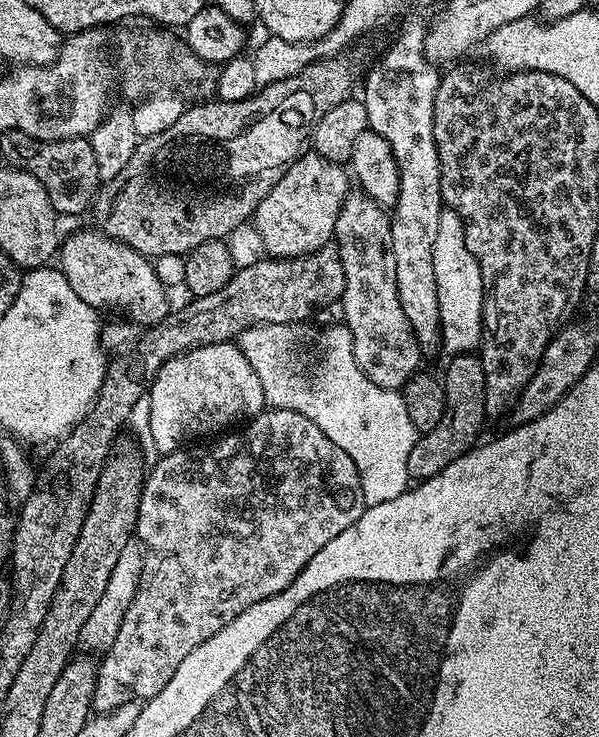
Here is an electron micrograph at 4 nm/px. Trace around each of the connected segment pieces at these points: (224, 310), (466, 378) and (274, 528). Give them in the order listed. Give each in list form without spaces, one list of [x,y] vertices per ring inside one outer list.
[[[325,246],[308,256],[291,256],[288,260],[263,259],[245,268],[244,265],[237,267],[231,282],[222,286],[222,290],[189,299],[189,304],[177,316],[176,313],[170,314],[162,323],[151,325],[145,331],[148,333],[135,341],[134,346],[140,350],[140,360],[132,360],[132,364],[120,372],[120,388],[112,384],[112,376],[105,376],[108,384],[102,382],[100,392],[89,410],[92,424],[100,424],[104,408],[108,408],[108,416],[116,416],[120,408],[129,408],[124,400],[120,400],[120,396],[128,396],[128,388],[140,388],[140,384],[144,384],[140,368],[148,368],[148,377],[152,380],[167,360],[189,348],[219,344],[227,341],[231,332],[239,333],[253,324],[299,325],[299,320],[310,319],[315,312],[322,311],[335,300],[337,303],[344,295],[344,271],[335,247]]]
[[[465,354],[449,359],[448,373],[443,373],[444,397],[448,405],[444,407],[444,417],[434,430],[417,435],[414,450],[410,450],[408,475],[413,481],[423,482],[442,474],[450,462],[471,452],[481,439],[480,427],[486,421],[484,410],[484,371],[479,355]]]
[[[268,408],[239,430],[229,431],[212,442],[209,448],[185,446],[176,452],[165,452],[144,476],[135,530],[144,543],[144,569],[134,602],[128,604],[122,618],[118,638],[103,653],[104,661],[99,661],[93,713],[109,712],[135,700],[147,702],[157,696],[174,678],[174,670],[182,666],[186,654],[214,638],[218,630],[230,626],[250,606],[286,590],[310,558],[330,538],[338,538],[346,526],[354,526],[365,510],[354,458],[342,446],[334,446],[306,414]]]

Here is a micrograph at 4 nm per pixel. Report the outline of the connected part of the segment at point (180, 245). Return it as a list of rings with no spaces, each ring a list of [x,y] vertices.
[[[341,54],[314,61],[312,64],[305,66],[296,76],[261,87],[259,90],[254,91],[251,96],[246,97],[245,100],[226,102],[225,100],[216,98],[213,99],[213,104],[196,104],[193,108],[192,105],[185,107],[184,113],[180,115],[178,122],[174,122],[174,126],[168,127],[167,130],[162,130],[162,134],[143,137],[134,152],[130,155],[129,162],[127,162],[125,168],[119,174],[116,185],[120,185],[117,186],[116,193],[112,196],[112,209],[108,212],[108,221],[102,224],[103,231],[149,258],[162,255],[187,254],[192,249],[197,248],[202,242],[228,238],[228,235],[243,220],[251,221],[253,219],[255,210],[262,202],[262,198],[266,198],[266,194],[270,194],[273,181],[271,179],[264,180],[264,176],[270,175],[271,172],[273,174],[279,173],[281,170],[287,168],[293,160],[297,159],[298,154],[303,153],[306,148],[305,137],[303,140],[300,135],[304,131],[305,135],[315,125],[316,121],[321,120],[331,108],[338,106],[353,95],[352,83],[355,82],[356,76],[352,73],[352,64],[346,57],[348,56]]]

